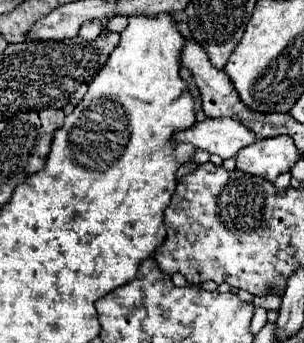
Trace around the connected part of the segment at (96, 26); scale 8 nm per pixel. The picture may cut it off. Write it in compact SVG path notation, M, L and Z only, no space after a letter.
M90 20L90 22L84 22L78 30L78 36L82 40L96 40L98 36L102 34L102 22L100 20Z

